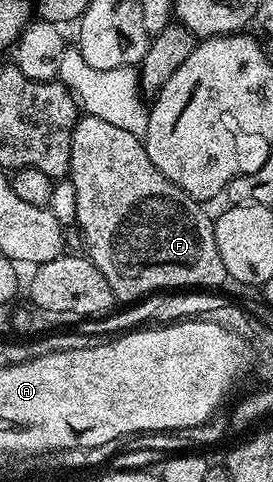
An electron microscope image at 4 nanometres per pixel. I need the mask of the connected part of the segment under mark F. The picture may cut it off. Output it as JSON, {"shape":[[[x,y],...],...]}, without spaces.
{"shape":[[[84,116],[79,119],[78,128],[73,130],[70,140],[70,168],[68,174],[74,186],[77,198],[76,222],[80,229],[80,237],[83,239],[83,249],[86,256],[106,276],[110,288],[115,292],[117,299],[124,304],[132,304],[137,300],[145,299],[148,295],[157,292],[176,292],[181,288],[216,288],[226,282],[228,273],[222,264],[222,256],[218,256],[218,244],[214,240],[214,222],[203,205],[191,198],[182,188],[178,188],[150,160],[143,141],[137,135],[125,132],[123,128],[117,128],[106,120],[98,120],[98,116]]]}

